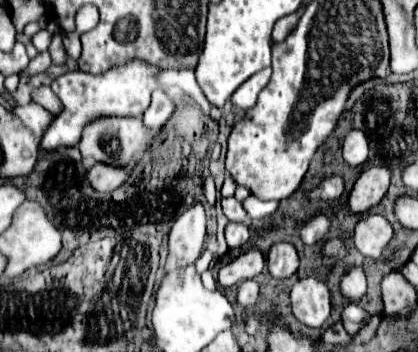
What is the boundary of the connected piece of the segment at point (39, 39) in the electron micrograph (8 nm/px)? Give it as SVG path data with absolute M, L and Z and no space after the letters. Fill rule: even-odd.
M40 30L40 32L36 32L36 34L30 38L30 42L36 46L38 52L44 52L44 50L48 50L48 46L50 46L50 38L52 38L52 34L50 34L48 30Z

